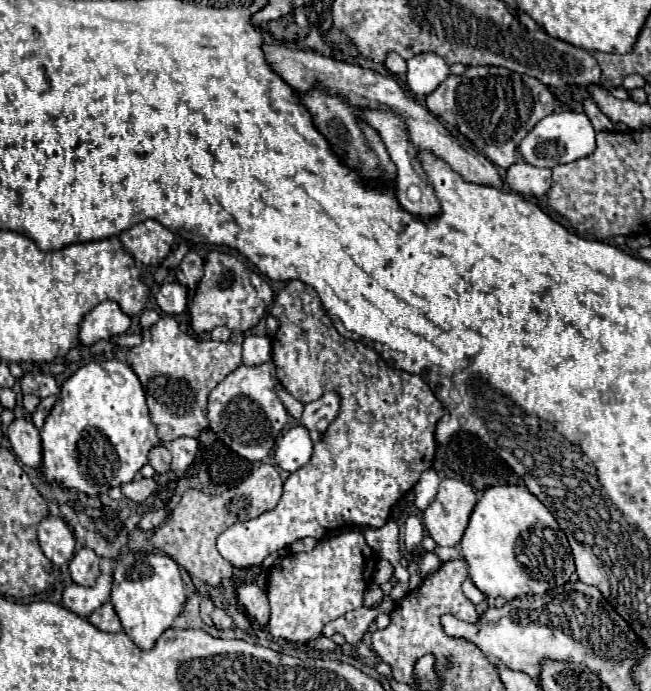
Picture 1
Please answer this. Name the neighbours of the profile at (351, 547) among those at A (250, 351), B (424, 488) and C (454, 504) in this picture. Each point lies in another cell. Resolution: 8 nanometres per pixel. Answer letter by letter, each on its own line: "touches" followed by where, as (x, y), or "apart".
A: apart
B: apart
C: apart

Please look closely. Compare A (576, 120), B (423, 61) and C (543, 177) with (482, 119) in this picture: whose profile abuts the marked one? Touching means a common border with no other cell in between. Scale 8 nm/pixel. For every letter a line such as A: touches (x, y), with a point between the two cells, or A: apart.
A: touches (530, 131)
B: touches (437, 86)
C: touches (513, 163)

